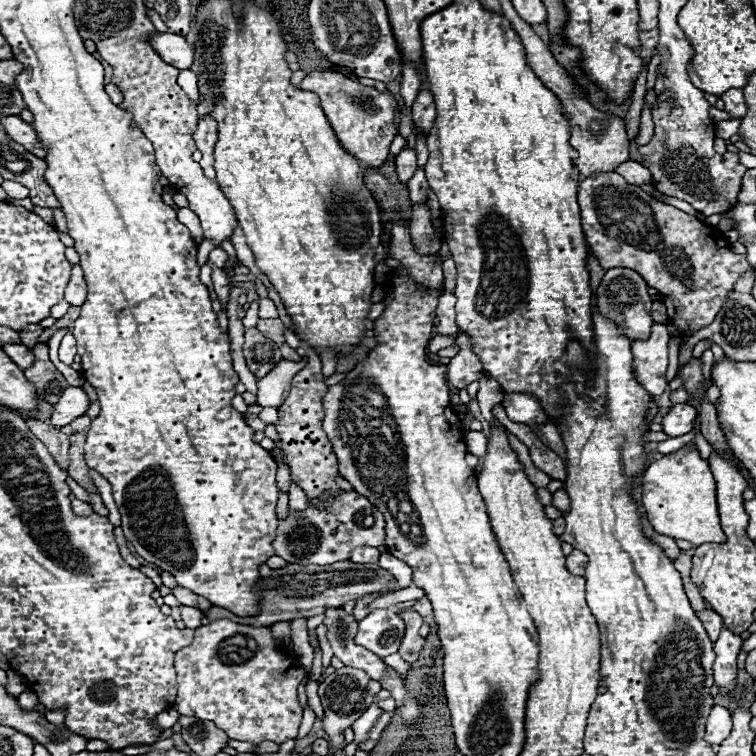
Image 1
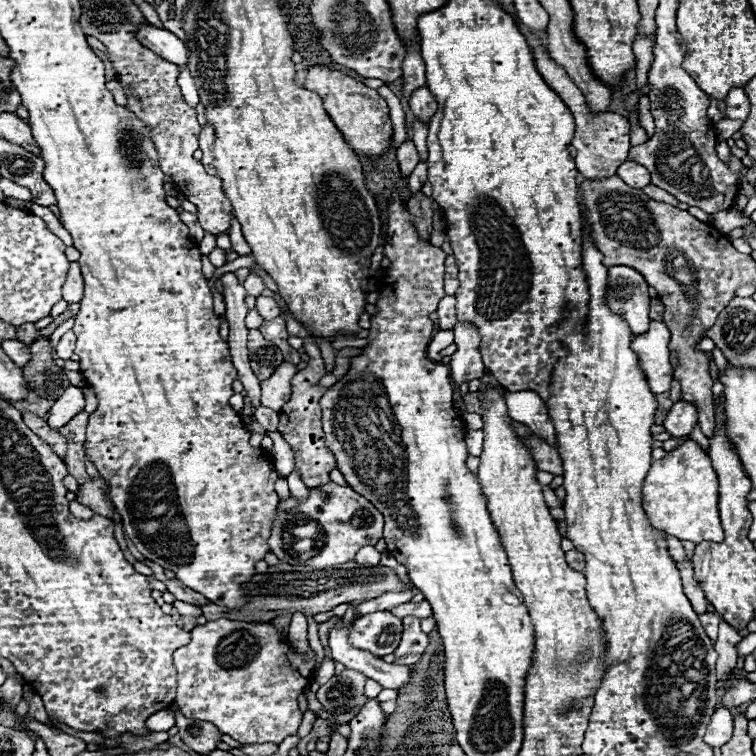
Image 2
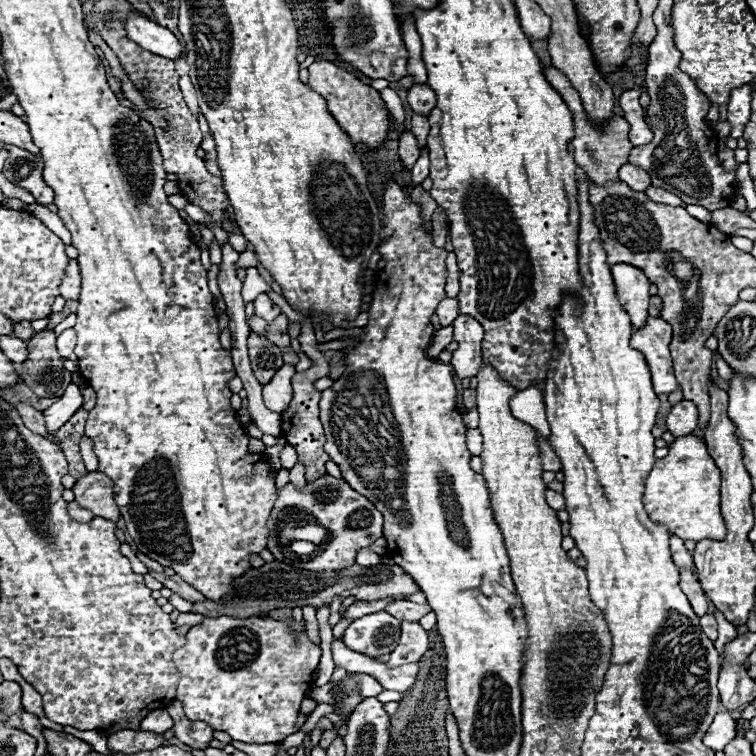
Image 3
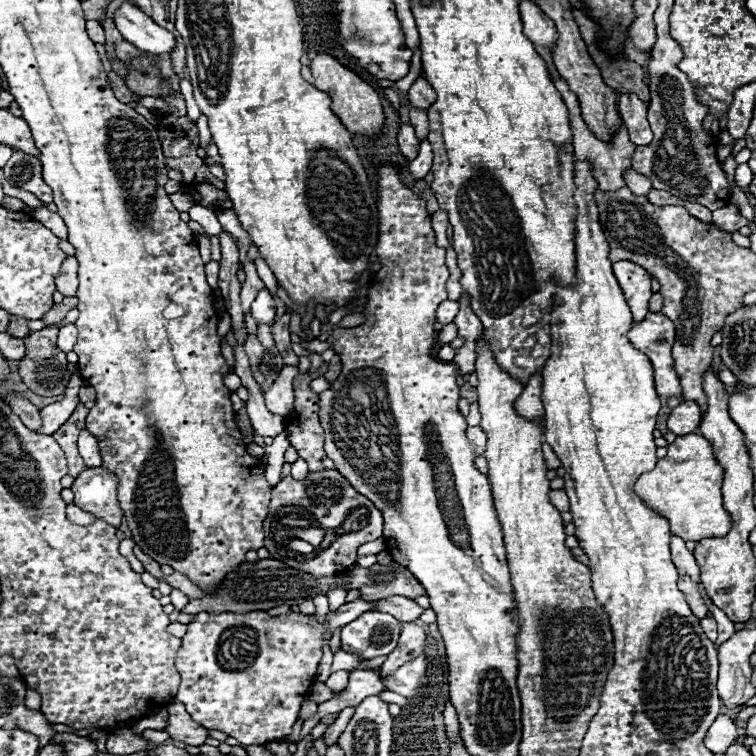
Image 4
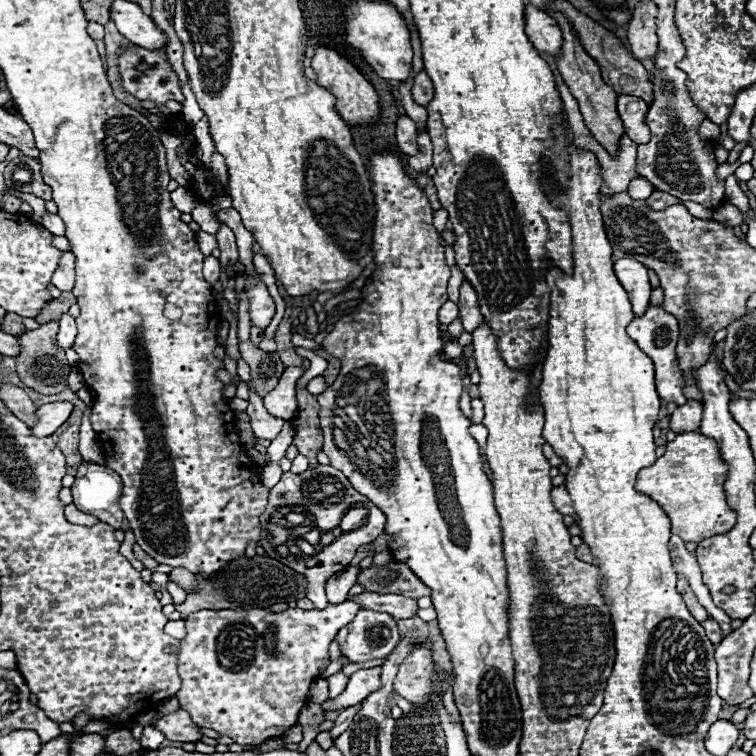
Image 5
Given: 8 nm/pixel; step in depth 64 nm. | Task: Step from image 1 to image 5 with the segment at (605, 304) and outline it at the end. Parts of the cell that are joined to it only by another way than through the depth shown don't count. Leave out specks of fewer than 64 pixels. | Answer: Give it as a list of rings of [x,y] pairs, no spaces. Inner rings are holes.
[[[620,258],[614,262],[614,272],[620,284],[624,286],[624,290],[628,292],[634,314],[642,316],[648,308],[648,300],[652,292],[652,286],[648,282],[648,270],[644,268],[644,264],[638,264],[636,260]]]

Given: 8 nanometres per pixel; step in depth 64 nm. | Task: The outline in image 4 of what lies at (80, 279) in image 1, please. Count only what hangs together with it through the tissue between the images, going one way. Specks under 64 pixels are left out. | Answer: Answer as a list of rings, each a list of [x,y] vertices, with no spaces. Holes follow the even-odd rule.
[[[68,256],[62,264],[60,276],[56,278],[56,286],[58,292],[62,292],[64,296],[76,296],[78,290],[78,262],[74,256]]]

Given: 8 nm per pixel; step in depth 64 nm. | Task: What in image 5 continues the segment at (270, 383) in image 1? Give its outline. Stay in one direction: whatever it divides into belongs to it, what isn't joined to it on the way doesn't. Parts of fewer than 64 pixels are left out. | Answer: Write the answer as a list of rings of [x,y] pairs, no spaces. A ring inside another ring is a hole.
[[[288,366],[282,376],[280,382],[276,384],[276,388],[272,392],[266,394],[264,398],[264,406],[272,416],[284,418],[284,420],[292,420],[294,412],[298,410],[296,404],[296,382],[298,378],[304,374],[304,370],[300,366]]]

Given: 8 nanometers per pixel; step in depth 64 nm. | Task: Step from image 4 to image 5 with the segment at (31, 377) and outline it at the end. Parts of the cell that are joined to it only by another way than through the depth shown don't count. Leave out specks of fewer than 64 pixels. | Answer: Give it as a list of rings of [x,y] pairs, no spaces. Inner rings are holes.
[[[48,322],[48,324],[42,324],[40,328],[36,328],[32,332],[18,336],[18,340],[22,344],[22,352],[16,358],[18,376],[28,388],[32,388],[38,394],[58,394],[68,384],[68,374],[70,374],[72,366],[66,362],[64,350],[58,348],[58,344],[54,344],[56,334],[58,334],[58,322]]]

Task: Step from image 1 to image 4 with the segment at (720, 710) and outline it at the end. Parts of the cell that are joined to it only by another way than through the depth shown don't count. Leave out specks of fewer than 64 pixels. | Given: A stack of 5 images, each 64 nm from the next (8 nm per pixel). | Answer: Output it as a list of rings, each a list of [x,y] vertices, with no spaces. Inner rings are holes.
[[[720,714],[714,724],[710,726],[710,730],[706,732],[706,738],[704,738],[704,744],[708,750],[712,750],[714,754],[724,754],[726,748],[736,742],[738,738],[738,732],[736,732],[736,726],[734,726],[734,720],[726,714]]]

